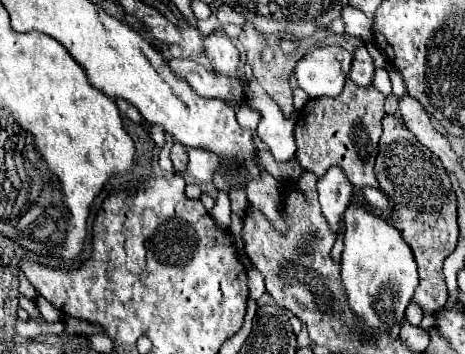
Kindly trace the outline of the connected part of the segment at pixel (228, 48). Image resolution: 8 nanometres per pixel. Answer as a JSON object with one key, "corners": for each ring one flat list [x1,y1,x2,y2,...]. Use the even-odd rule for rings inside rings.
{"corners":[[214,32,204,38,204,48,206,56,212,62,214,74,226,76,230,80,238,80,238,48,228,40,228,36]]}

